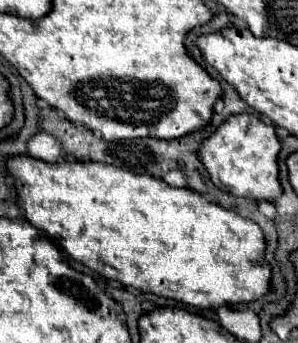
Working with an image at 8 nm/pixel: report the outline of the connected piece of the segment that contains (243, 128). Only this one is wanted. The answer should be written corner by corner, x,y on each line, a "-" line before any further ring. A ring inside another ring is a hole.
231,115
227,117
207,139
201,141
197,157
205,165
213,185
235,197
247,197
257,201
273,201
281,195
279,185
279,139
271,127
267,127
255,115

